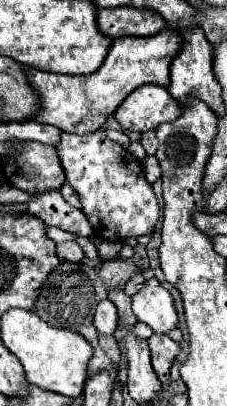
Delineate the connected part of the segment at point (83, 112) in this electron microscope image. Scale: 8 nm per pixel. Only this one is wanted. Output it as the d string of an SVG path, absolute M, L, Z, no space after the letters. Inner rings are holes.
M164 28L154 36L118 38L110 46L104 64L94 74L88 76L62 76L24 66L30 84L42 98L42 110L34 116L34 120L42 124L52 124L62 132L74 132L74 134L88 134L94 132L96 128L102 128L106 118L116 112L122 100L142 84L168 86L170 82L168 70L172 58L176 58L176 54L180 52L182 42L184 40L180 38L180 34L172 34L172 30L168 28Z

